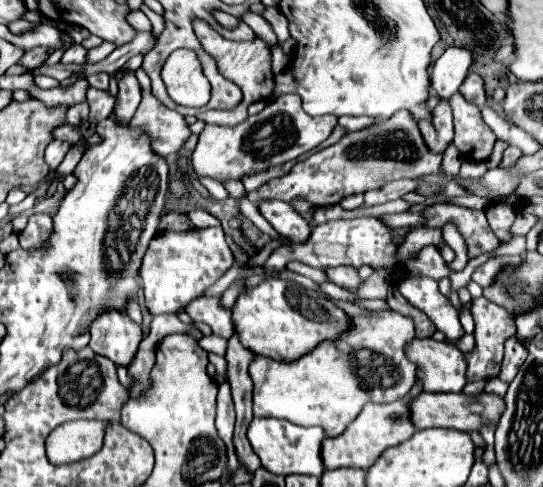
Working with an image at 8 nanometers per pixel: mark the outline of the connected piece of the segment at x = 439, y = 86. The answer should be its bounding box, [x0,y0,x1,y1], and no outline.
[431,48,471,98]

